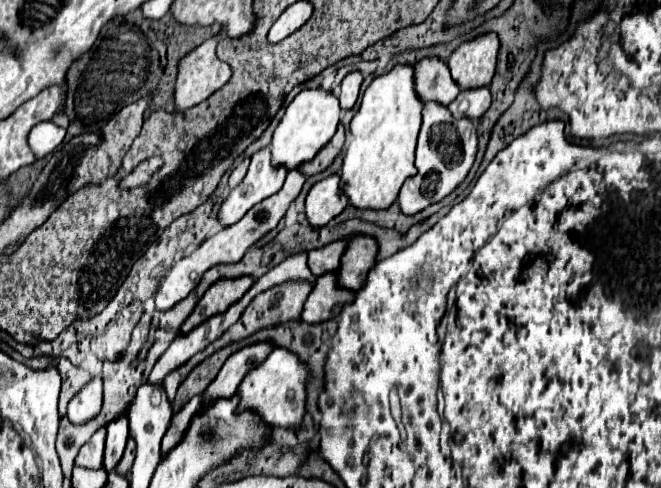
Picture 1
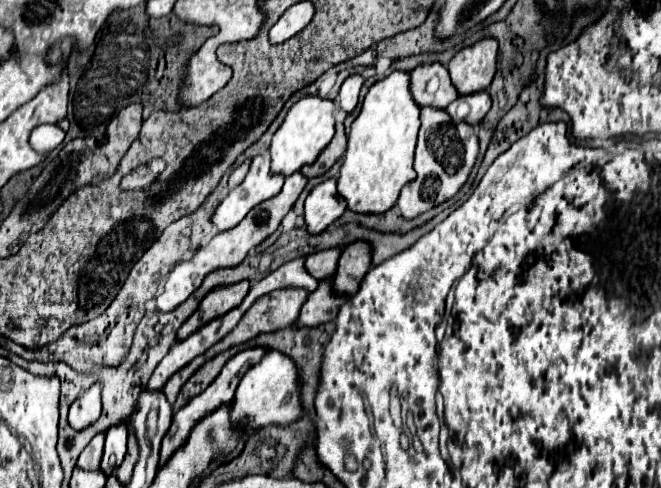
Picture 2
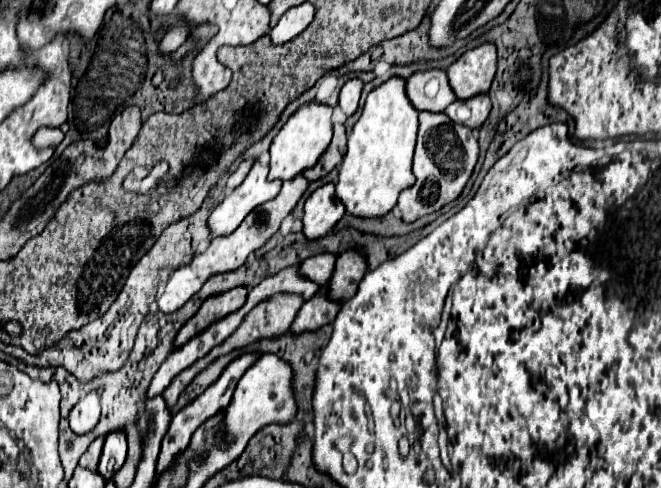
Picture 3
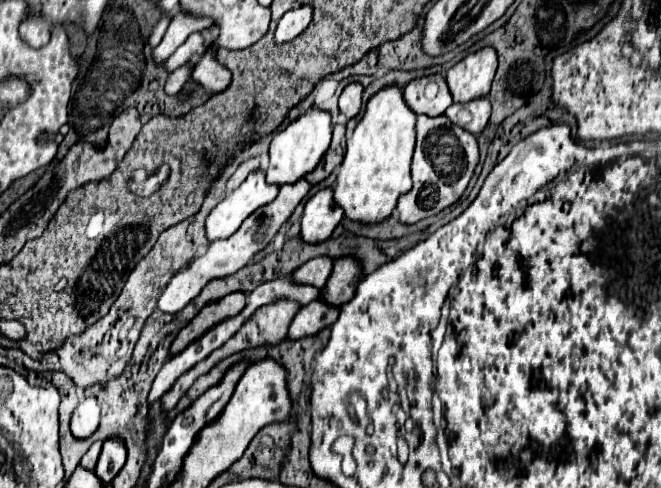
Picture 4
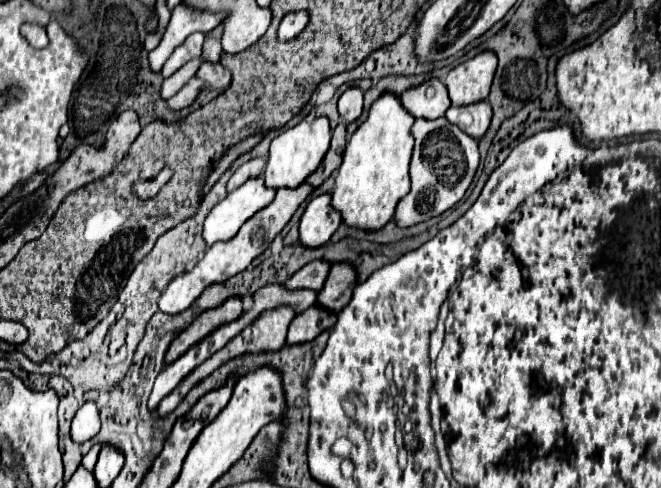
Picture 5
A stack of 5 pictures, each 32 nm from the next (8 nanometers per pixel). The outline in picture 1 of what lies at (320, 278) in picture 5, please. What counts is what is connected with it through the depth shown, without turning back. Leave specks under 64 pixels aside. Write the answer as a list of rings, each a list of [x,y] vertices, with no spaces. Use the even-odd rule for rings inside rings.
[[[338,240],[334,244],[308,252],[308,268],[312,270],[312,274],[318,278],[324,276],[324,272],[336,272],[340,258],[346,250],[346,244],[348,244],[346,240]]]

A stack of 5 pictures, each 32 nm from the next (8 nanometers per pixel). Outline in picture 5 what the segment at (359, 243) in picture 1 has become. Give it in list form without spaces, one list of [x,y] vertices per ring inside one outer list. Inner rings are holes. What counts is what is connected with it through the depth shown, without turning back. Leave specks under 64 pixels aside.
[[[332,264],[326,284],[318,292],[316,304],[320,304],[320,308],[326,308],[332,314],[338,314],[344,304],[348,304],[356,282],[356,270],[350,264]]]

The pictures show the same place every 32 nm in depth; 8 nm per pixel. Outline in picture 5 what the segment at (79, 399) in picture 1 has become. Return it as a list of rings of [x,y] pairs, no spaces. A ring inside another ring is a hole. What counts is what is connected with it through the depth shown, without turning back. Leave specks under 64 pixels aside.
[[[84,402],[74,420],[72,420],[72,428],[70,428],[70,434],[72,434],[72,440],[76,444],[84,444],[88,440],[92,440],[96,434],[100,432],[100,418],[98,418],[98,408],[94,402]]]

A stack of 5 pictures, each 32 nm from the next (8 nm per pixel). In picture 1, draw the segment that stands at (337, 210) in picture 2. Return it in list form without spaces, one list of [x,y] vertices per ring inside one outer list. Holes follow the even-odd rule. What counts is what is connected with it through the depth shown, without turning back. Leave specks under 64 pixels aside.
[[[334,174],[326,180],[320,180],[312,186],[306,196],[306,220],[312,228],[324,228],[332,218],[336,218],[346,206],[342,190],[338,188],[340,176]]]

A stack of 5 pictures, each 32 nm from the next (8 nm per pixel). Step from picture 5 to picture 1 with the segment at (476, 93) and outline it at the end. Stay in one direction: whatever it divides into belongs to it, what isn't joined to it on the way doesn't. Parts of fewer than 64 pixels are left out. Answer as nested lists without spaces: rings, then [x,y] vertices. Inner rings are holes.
[[[484,34],[470,42],[464,42],[448,60],[448,68],[452,80],[460,86],[460,90],[472,90],[490,86],[490,80],[496,70],[496,56],[498,56],[498,36]]]

